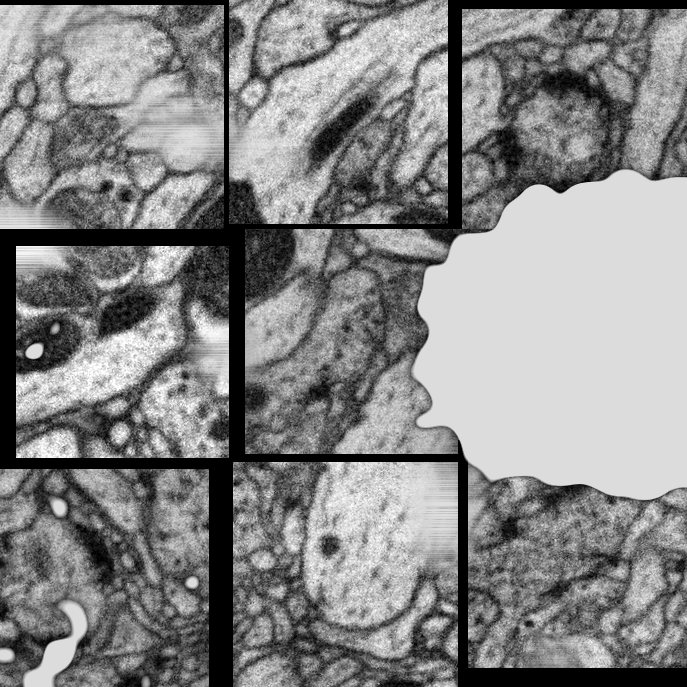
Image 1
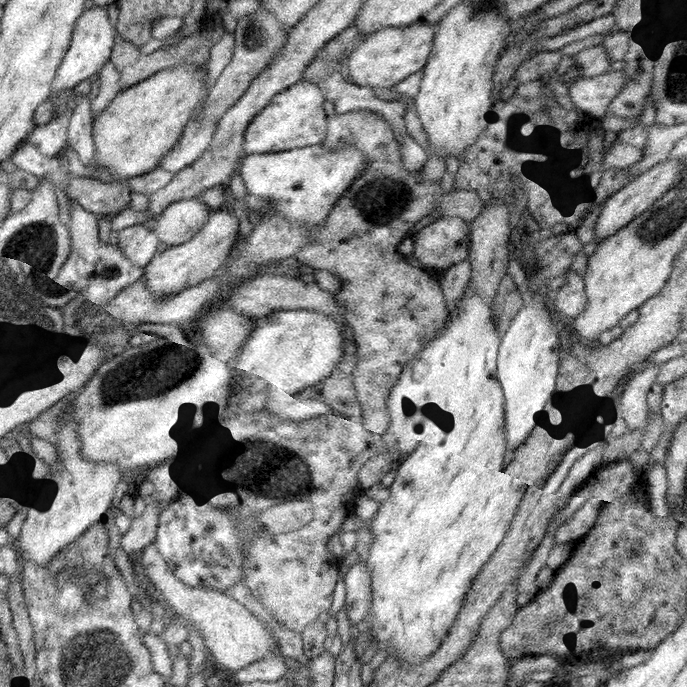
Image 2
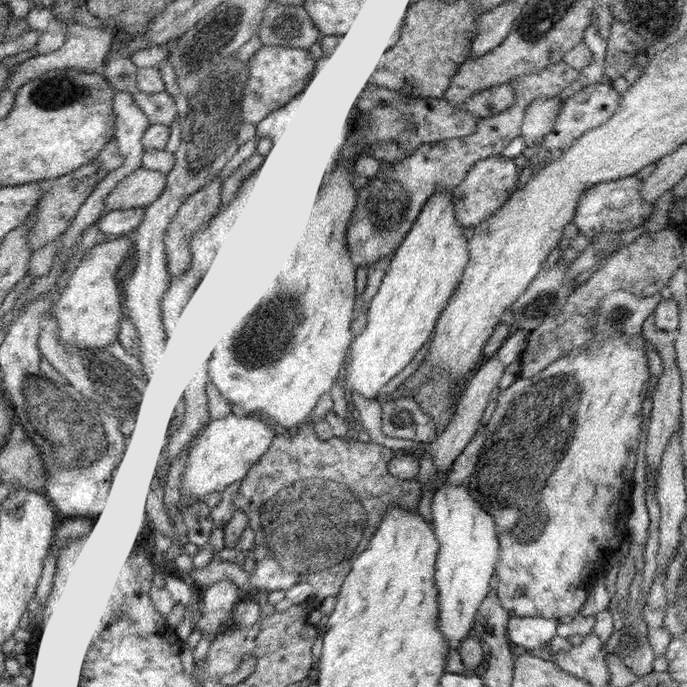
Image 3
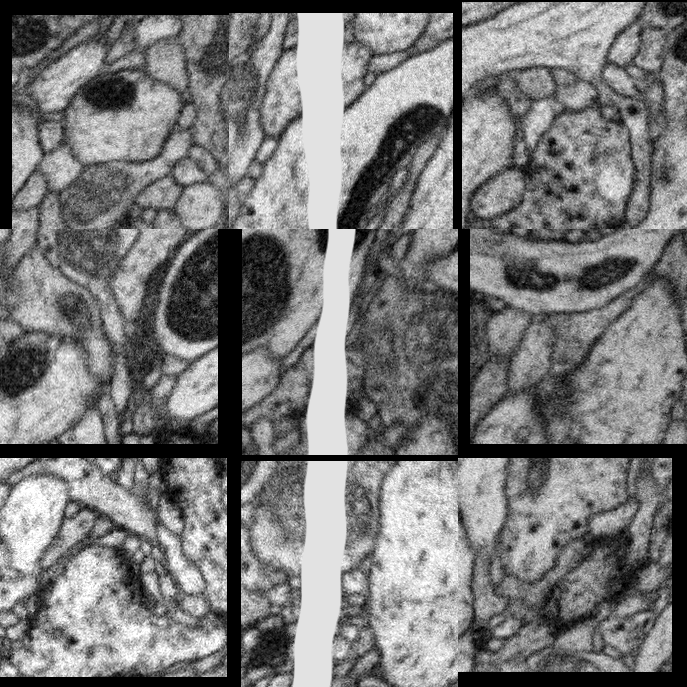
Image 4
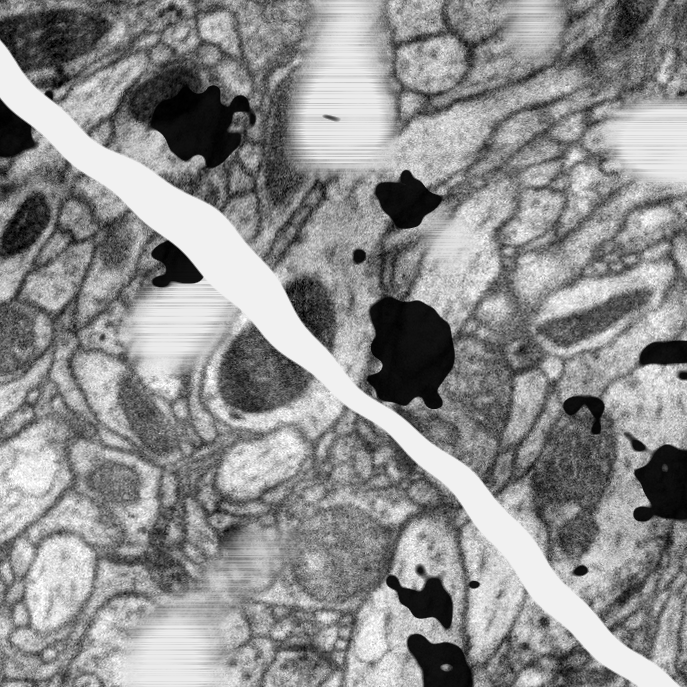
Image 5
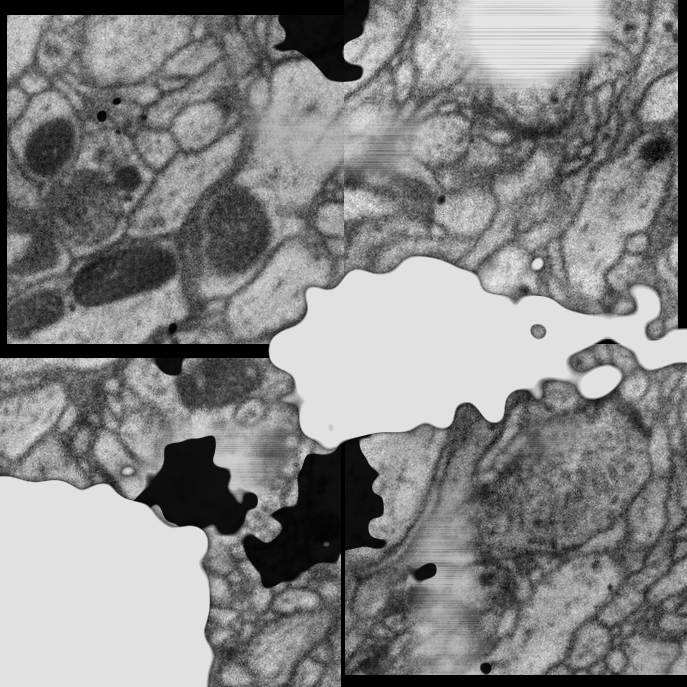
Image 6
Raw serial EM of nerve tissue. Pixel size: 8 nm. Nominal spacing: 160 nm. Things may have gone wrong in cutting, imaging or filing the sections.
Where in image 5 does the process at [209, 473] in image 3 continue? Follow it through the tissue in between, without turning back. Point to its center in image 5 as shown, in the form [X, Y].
[253, 464]

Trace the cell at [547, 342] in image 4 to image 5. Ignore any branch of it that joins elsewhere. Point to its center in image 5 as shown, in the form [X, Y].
[530, 449]

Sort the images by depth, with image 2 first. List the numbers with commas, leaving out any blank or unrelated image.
2, 6, 1, 4, 5, 3

